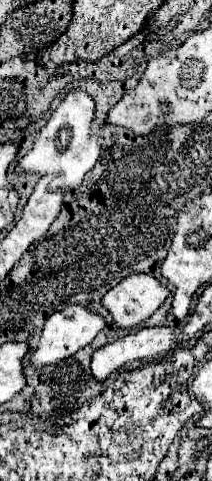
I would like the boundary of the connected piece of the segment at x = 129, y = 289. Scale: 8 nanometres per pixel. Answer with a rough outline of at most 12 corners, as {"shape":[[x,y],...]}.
{"shape":[[133,273],[101,303],[119,327],[147,321],[169,289]]}

